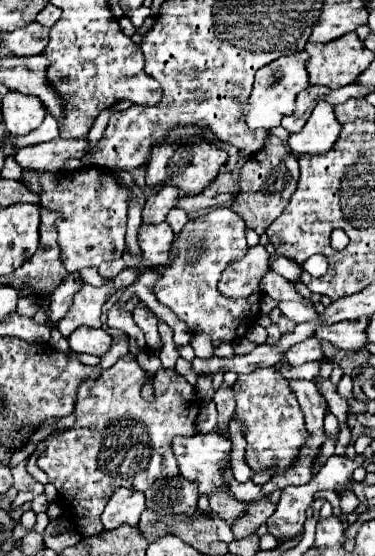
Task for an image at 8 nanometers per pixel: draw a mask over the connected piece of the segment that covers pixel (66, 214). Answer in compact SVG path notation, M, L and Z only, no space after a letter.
M82 168L62 176L46 176L46 172L38 174L44 186L44 192L40 194L40 204L48 210L58 212L58 246L66 272L72 274L82 270L84 266L100 266L104 260L122 258L128 190L118 184L114 172Z

